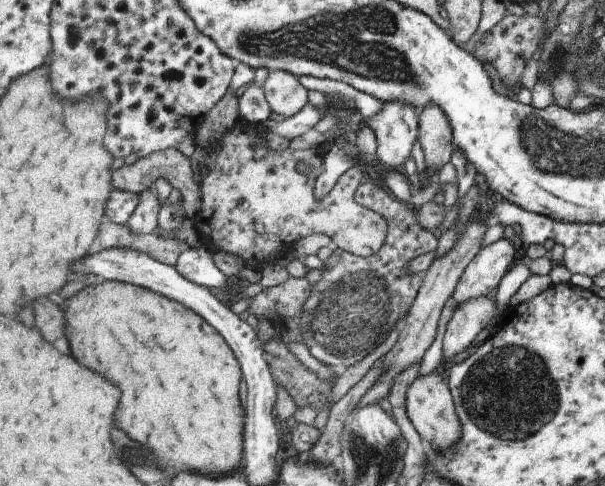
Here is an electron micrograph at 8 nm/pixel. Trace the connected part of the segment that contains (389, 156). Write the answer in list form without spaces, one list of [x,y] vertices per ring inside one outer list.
[[[404,101],[382,103],[382,109],[362,121],[376,135],[376,163],[386,171],[402,171],[418,139],[418,111]]]

